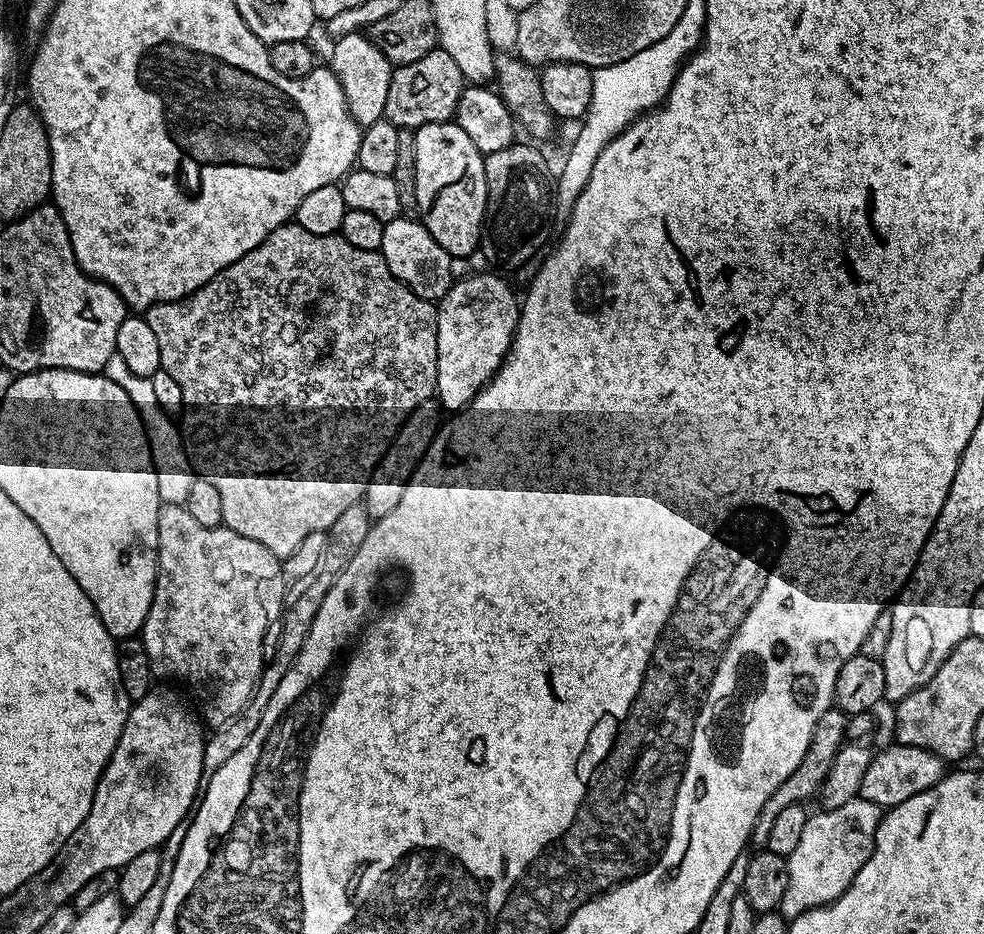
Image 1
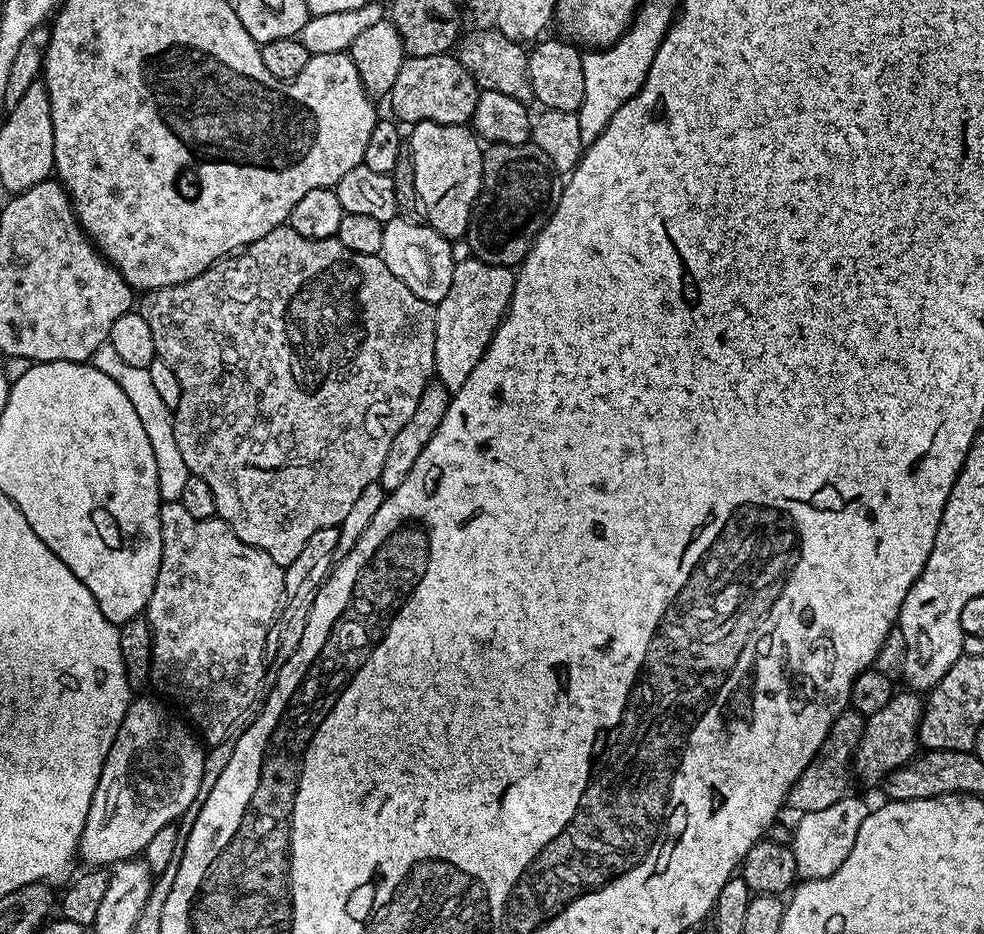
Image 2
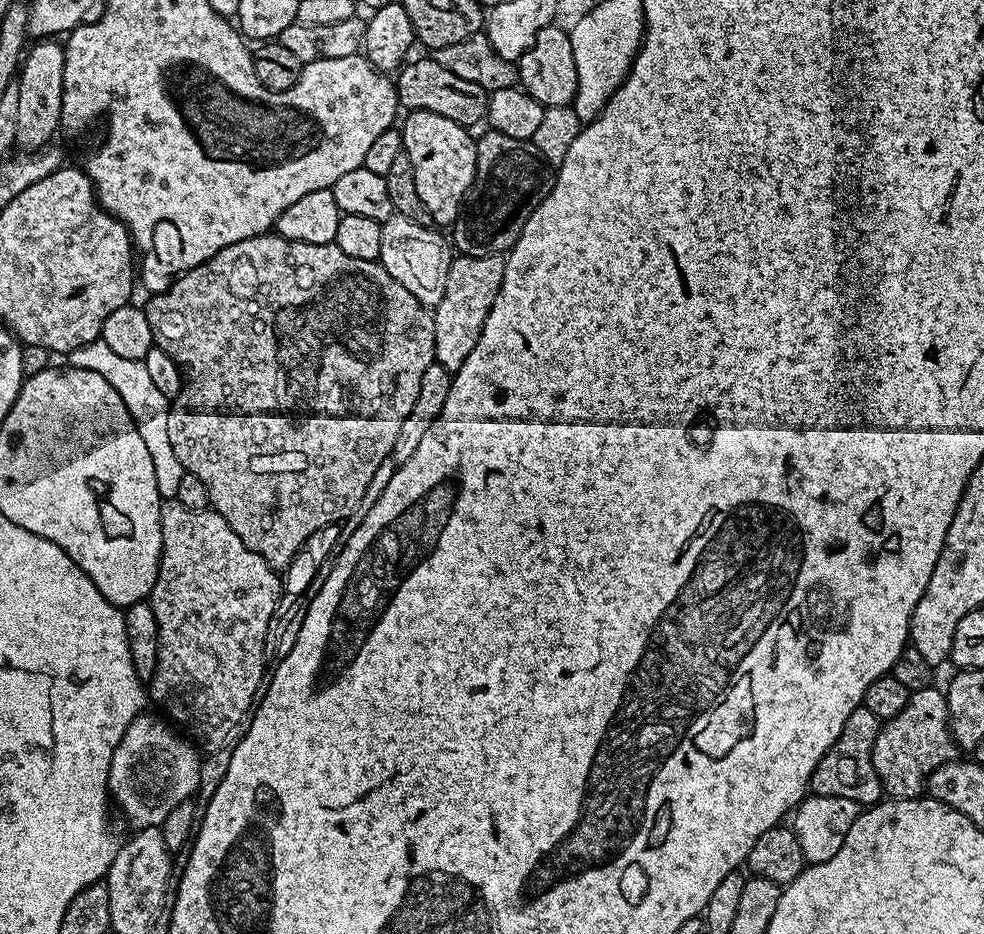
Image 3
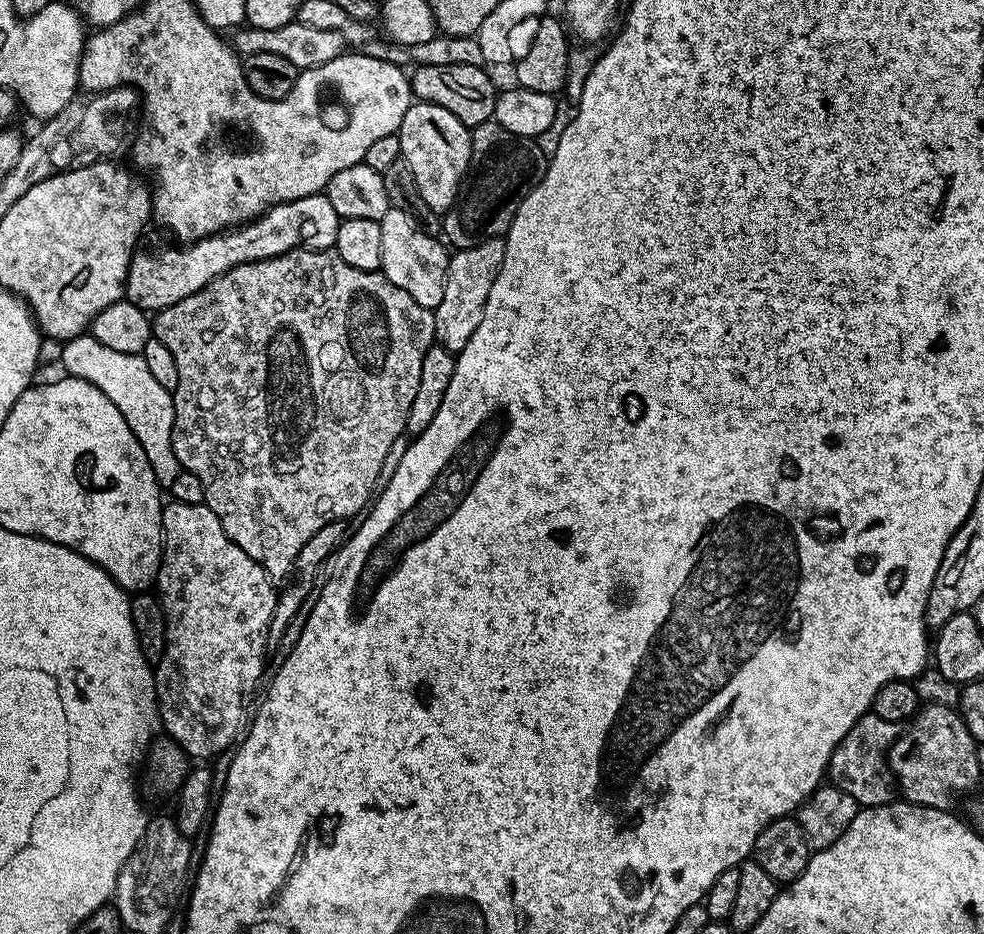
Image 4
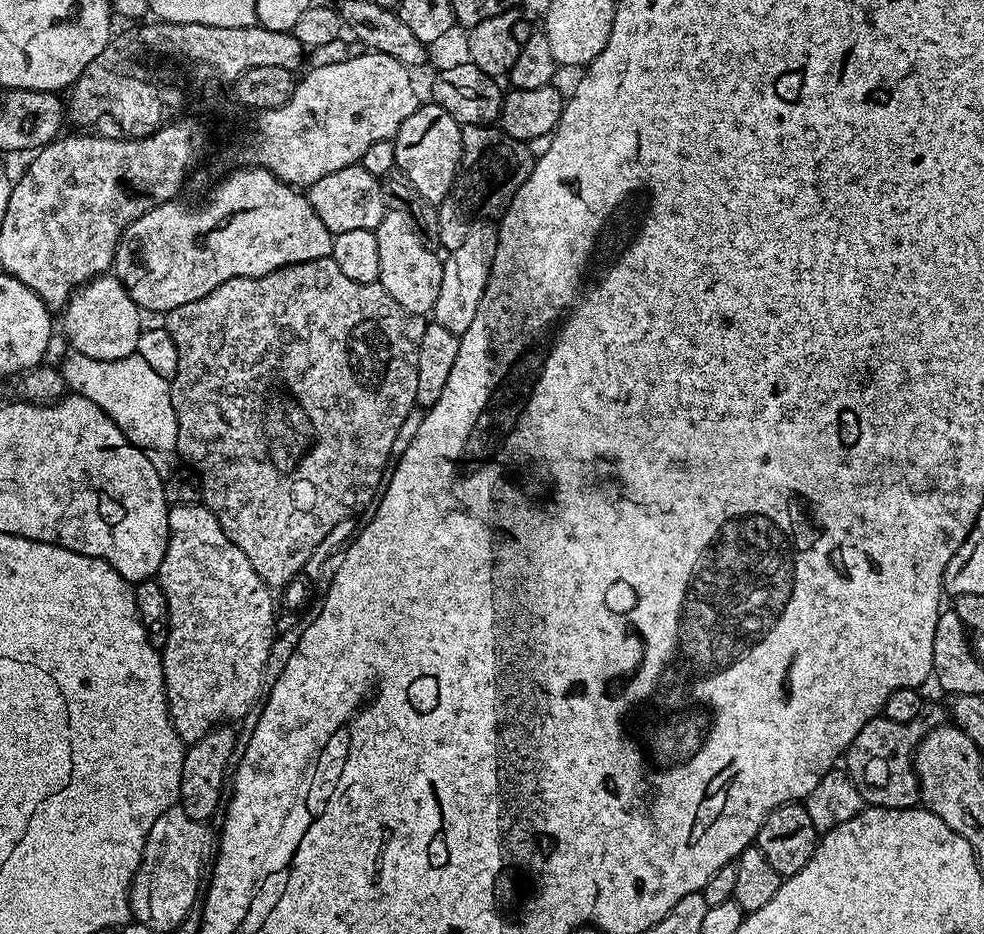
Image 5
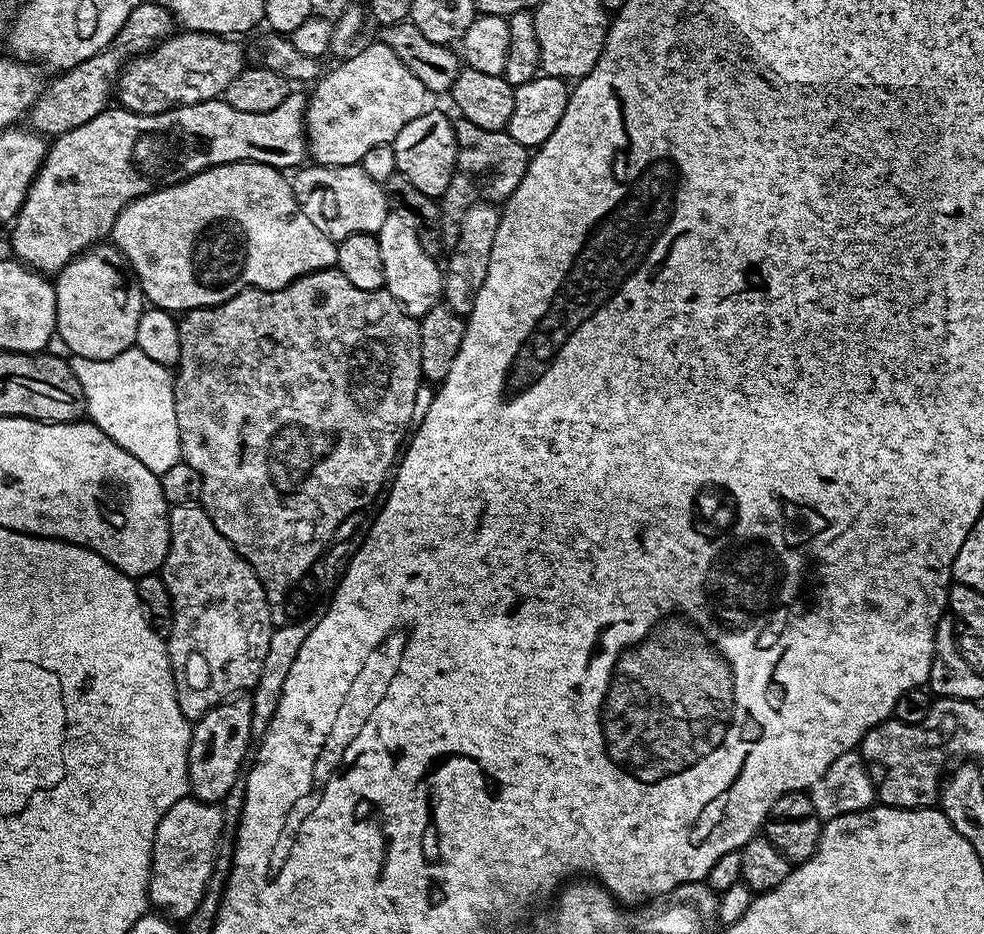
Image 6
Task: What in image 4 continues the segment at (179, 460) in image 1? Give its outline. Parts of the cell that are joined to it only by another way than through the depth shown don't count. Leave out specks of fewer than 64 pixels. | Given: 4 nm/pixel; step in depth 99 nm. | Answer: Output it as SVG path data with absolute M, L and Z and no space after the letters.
M91 334L65 340L61 348L64 348L60 352L63 371L69 376L82 378L98 386L98 390L102 390L102 394L106 394L106 398L110 398L110 402L114 402L118 410L122 410L126 426L134 430L134 438L138 438L142 450L146 450L146 458L154 470L156 481L160 483L161 489L171 489L174 478L178 478L182 470L172 445L172 393L154 379L154 374L150 374L143 355L122 354L122 350L110 350L110 346L102 346L102 342L98 342L98 338Z

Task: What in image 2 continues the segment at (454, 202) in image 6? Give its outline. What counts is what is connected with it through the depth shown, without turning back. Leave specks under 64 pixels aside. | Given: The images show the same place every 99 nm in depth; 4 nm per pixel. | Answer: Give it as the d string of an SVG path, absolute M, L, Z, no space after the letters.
M531 142L526 144L488 144L483 149L482 182L476 206L472 210L472 221L468 223L466 243L472 247L471 255L477 260L512 268L523 264L526 254L532 249L536 235L552 217L552 212L560 200L562 176L556 171L550 158Z

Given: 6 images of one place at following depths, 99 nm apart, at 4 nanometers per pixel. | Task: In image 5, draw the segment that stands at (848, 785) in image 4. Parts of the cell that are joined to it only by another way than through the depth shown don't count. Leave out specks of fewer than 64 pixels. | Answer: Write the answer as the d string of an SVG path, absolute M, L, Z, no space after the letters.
M929 703L922 710L922 714L918 714L918 718L914 718L914 722L890 722L881 714L876 719L866 722L866 726L862 726L862 730L858 730L858 738L854 738L854 742L850 742L850 746L843 754L842 768L854 782L854 786L863 798L865 805L874 808L917 807L920 800L920 783L916 781L914 767L916 748L922 742L922 738L926 738L928 732L939 728L941 724L945 723L945 720L945 709L943 707L940 709L938 705Z

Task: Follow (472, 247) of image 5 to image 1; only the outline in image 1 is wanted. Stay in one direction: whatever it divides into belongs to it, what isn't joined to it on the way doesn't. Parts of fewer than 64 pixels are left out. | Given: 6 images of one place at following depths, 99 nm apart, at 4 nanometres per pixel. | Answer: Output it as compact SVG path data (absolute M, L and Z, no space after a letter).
M495 271L457 279L436 309L438 370L435 399L448 414L459 414L500 369L520 321L521 301Z

